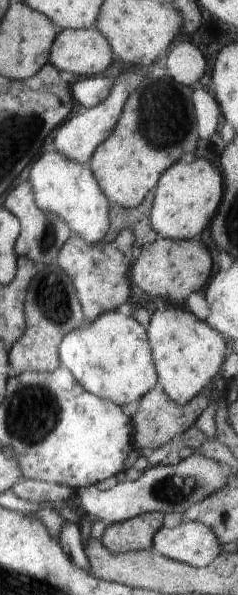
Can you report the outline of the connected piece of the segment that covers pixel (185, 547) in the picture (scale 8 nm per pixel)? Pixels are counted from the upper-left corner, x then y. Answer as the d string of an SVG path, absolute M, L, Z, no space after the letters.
M197 519L175 527L162 526L153 537L153 548L164 557L194 567L206 567L222 547L210 527Z

